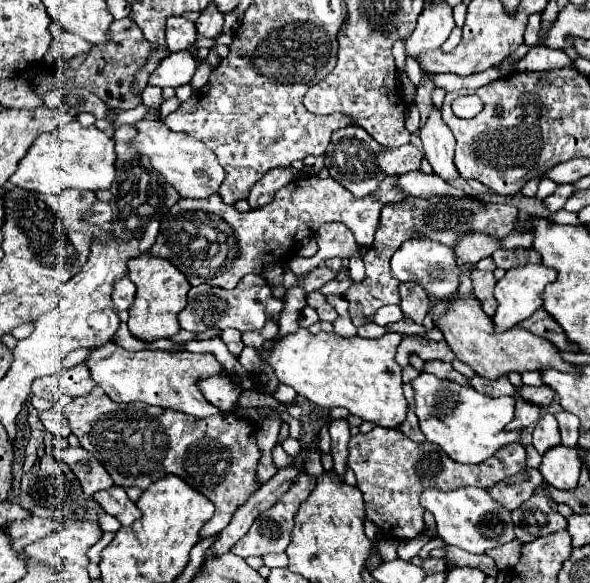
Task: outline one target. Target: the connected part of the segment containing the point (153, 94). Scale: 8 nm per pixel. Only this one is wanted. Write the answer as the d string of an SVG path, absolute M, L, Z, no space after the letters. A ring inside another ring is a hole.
M146 86L144 88L144 92L142 92L142 106L146 106L146 116L144 118L148 118L148 120L156 120L158 118L158 114L160 114L160 104L164 102L164 98L162 98L162 88L158 88L158 86Z

